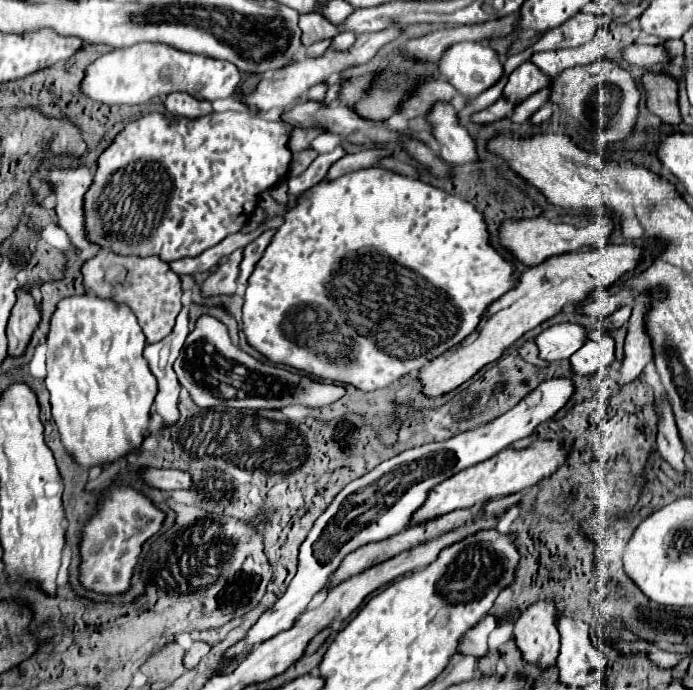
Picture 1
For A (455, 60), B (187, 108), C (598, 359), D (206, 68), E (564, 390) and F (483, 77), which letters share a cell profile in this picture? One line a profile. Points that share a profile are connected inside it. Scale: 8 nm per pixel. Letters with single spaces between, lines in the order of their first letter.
A F
B
C
D
E

